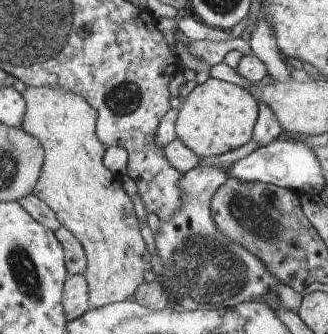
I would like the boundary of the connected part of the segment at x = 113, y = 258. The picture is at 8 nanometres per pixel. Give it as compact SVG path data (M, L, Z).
M27 86L22 94L23 99L26 99L27 111L21 127L37 139L43 139L43 147L47 147L47 163L43 163L42 167L43 179L38 179L39 187L34 187L32 194L44 201L53 210L61 226L82 243L87 259L84 275L89 284L90 308L127 300L127 297L137 291L137 287L141 287L145 271L152 269L151 253L147 251L145 241L139 233L139 223L129 195L115 179L115 174L103 165L107 147L98 137L98 111L83 95L75 91L65 91L63 87Z

